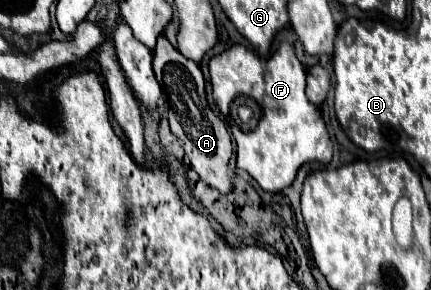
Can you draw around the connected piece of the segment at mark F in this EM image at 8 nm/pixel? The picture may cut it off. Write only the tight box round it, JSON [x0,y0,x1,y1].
[210,43,332,191]

